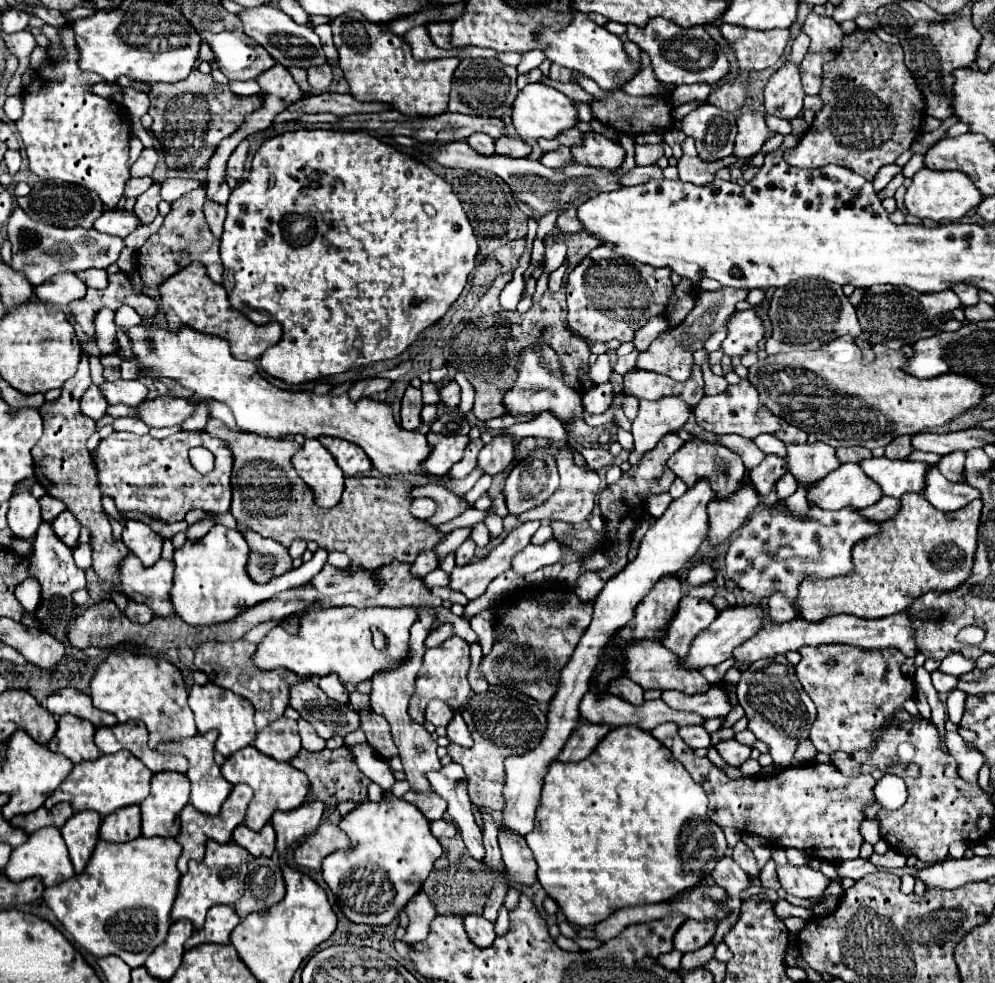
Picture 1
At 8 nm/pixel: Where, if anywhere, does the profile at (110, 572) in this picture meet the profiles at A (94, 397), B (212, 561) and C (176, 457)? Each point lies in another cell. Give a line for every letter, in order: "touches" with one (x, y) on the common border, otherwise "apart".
A: touches (79, 405)
B: apart
C: touches (95, 474)

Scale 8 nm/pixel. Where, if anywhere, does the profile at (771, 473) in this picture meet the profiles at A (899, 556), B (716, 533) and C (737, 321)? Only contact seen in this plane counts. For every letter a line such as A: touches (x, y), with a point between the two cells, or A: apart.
A: apart
B: touches (753, 487)
C: apart

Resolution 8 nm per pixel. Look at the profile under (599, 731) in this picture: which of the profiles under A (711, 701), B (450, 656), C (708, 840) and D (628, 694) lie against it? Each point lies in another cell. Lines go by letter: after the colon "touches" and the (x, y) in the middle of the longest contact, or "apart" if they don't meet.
A: apart
B: apart
C: touches (588, 755)
D: apart

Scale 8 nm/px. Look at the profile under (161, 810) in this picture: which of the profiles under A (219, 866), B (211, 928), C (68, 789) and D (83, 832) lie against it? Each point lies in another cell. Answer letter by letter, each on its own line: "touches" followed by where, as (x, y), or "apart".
A: apart
B: apart
C: touches (150, 789)
D: apart

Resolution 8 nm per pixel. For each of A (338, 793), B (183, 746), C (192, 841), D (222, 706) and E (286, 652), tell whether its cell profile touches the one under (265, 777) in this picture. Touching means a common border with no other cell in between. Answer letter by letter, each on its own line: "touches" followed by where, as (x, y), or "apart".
A: touches (305, 775)
B: touches (225, 777)
C: touches (251, 798)
D: touches (239, 749)
E: apart

